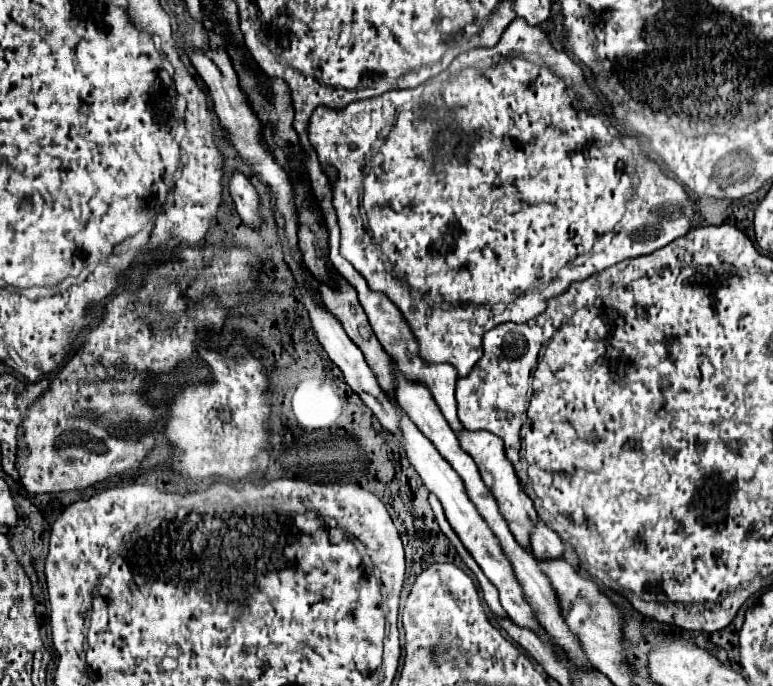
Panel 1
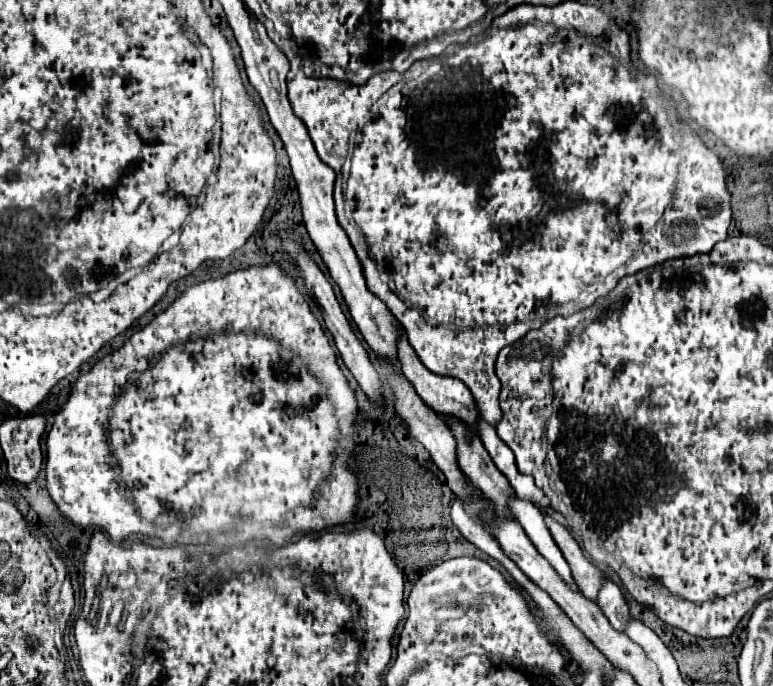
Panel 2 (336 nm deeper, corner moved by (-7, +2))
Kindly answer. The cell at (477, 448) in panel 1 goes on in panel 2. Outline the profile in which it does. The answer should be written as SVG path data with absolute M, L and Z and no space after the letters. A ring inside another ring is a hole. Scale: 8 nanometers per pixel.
M543 511L543 515L545 515L543 519L545 519L545 523L547 523L547 529L551 531L551 537L555 539L555 543L557 543L557 547L561 549L563 557L567 559L567 563L569 563L569 567L571 567L571 573L573 573L573 577L575 577L575 583L579 585L581 593L583 593L587 599L595 601L597 591L601 589L601 581L605 579L603 573L601 573L593 563L589 563L589 561L585 559L579 543L571 537L571 533L569 533L563 525L559 525L549 513Z

